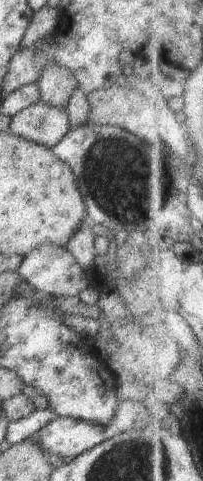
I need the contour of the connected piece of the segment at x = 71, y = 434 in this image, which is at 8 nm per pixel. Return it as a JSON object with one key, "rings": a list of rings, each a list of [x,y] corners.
{"rings":[[[57,416],[37,432],[34,439],[48,455],[75,459],[83,452],[102,444],[106,440],[104,432],[105,429],[95,424]]]}

